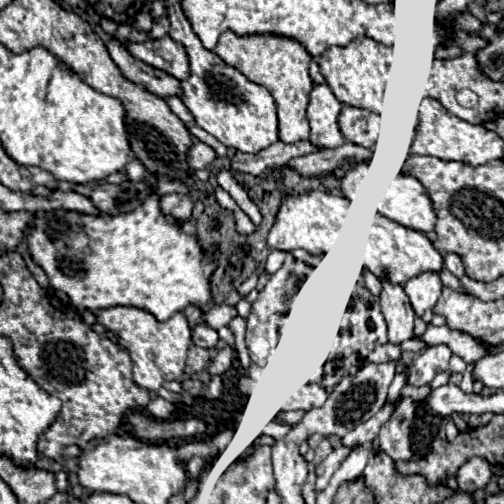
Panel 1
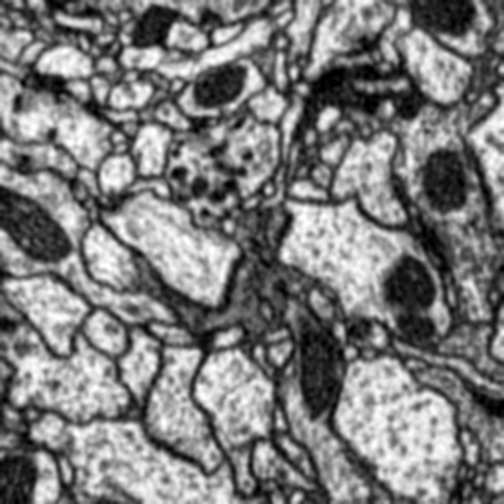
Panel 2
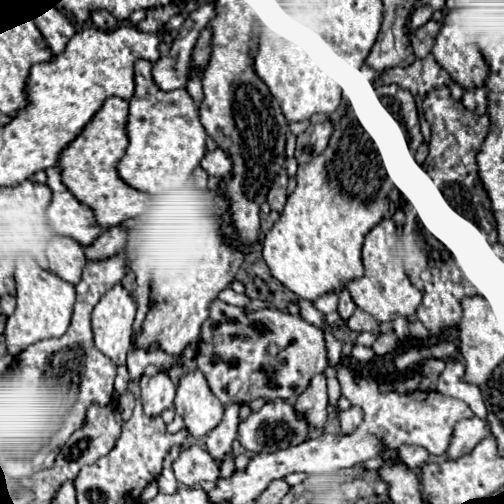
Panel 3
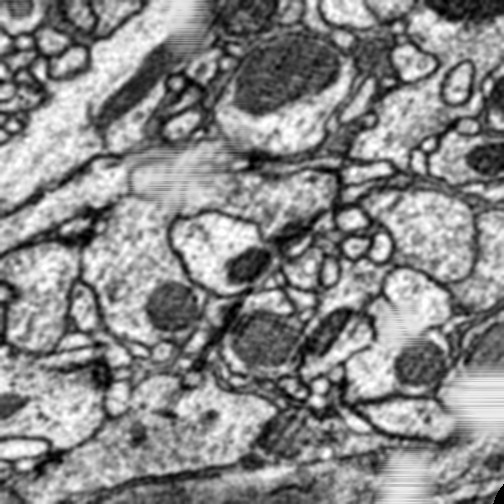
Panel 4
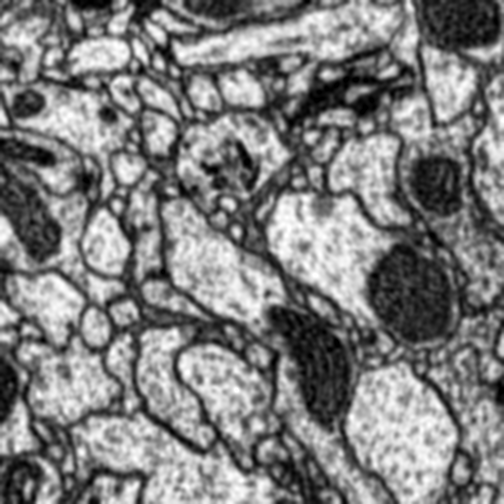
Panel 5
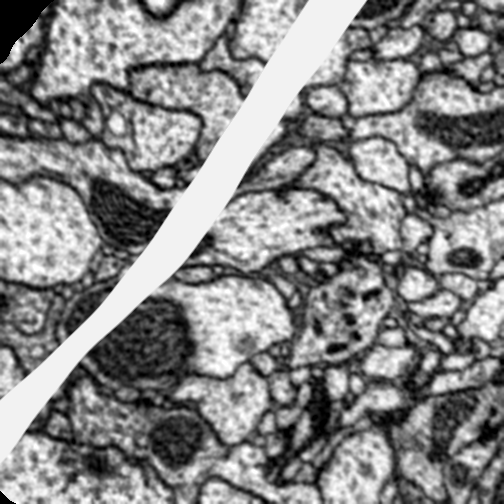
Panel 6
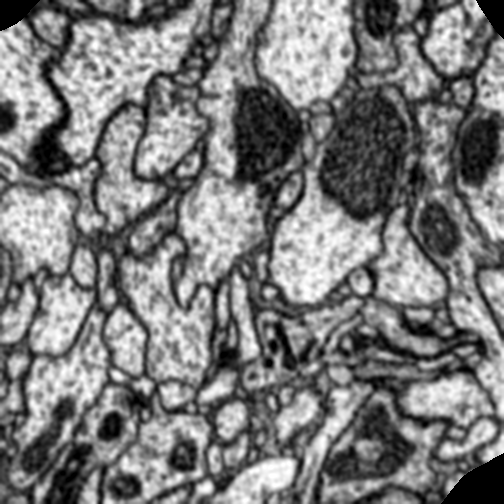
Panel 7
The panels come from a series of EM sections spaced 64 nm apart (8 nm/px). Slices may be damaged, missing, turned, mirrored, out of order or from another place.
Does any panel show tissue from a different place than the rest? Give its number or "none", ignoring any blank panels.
4

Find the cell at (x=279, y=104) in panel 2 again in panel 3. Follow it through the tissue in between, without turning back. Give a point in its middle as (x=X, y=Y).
(x=313, y=402)

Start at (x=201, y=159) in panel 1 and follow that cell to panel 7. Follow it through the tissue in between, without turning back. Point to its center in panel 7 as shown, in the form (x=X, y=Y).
(x=189, y=165)

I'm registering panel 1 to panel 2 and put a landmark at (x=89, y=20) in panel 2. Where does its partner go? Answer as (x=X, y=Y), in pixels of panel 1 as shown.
(x=480, y=420)

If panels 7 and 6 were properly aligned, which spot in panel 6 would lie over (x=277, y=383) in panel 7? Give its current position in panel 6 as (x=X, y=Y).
(x=376, y=328)

